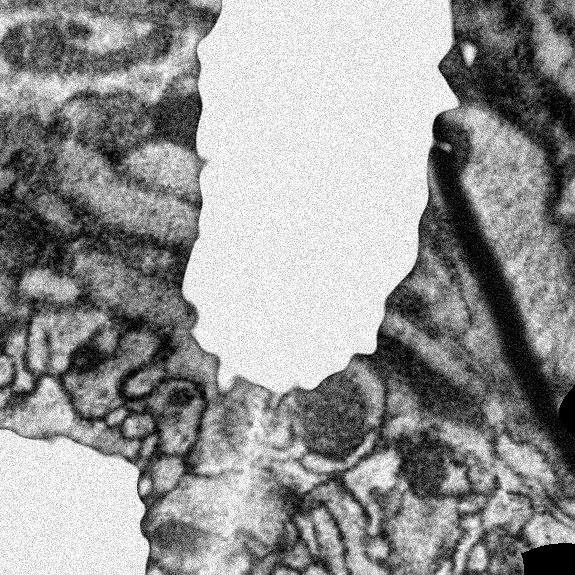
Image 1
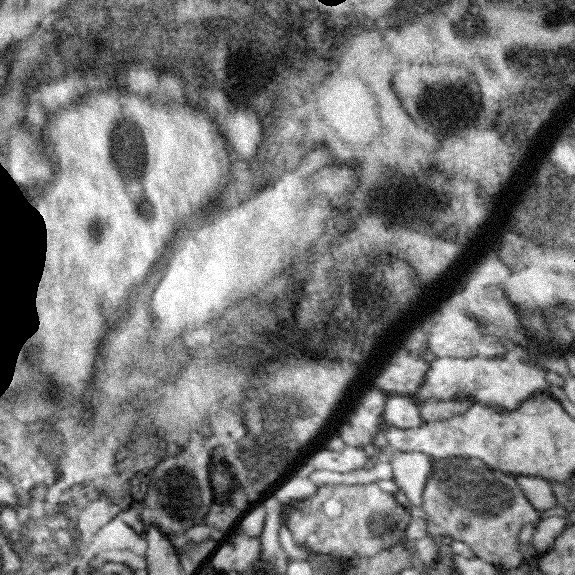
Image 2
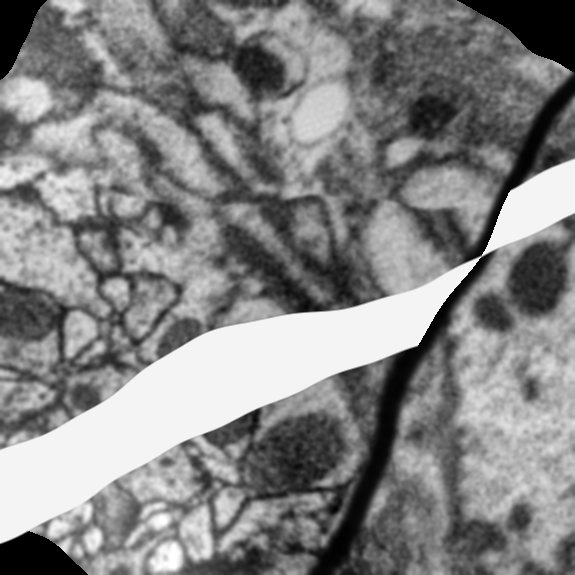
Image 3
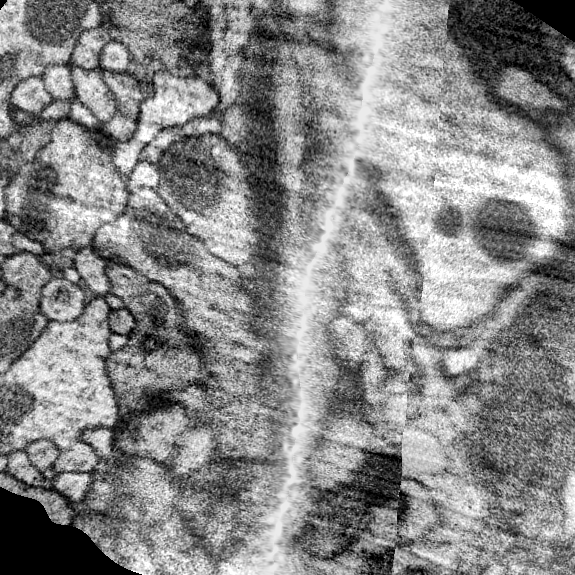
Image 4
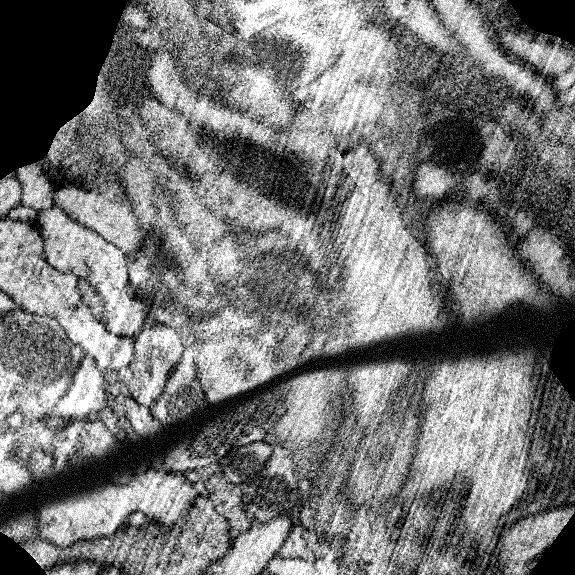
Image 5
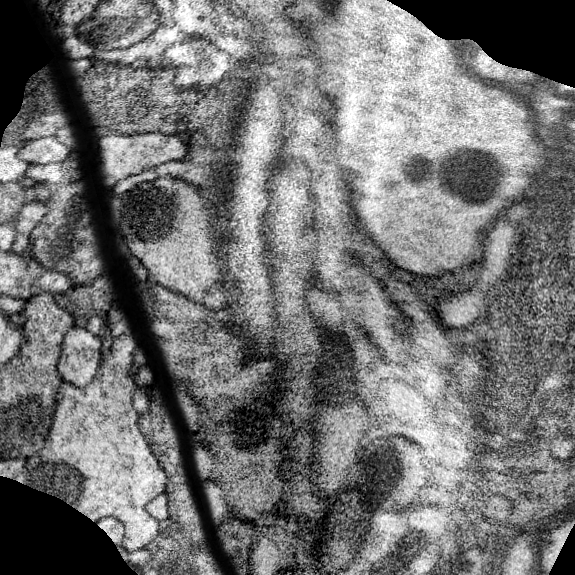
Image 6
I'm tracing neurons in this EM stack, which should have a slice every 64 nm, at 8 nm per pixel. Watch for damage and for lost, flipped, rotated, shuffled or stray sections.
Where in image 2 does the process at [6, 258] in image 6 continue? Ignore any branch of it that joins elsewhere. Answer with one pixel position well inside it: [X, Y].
[474, 574]

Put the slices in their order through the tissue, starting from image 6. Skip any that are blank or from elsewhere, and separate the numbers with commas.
6, 4, 1, 3, 2, 5

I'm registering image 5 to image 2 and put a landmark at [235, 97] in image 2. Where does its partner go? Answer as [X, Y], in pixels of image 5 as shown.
[454, 166]

